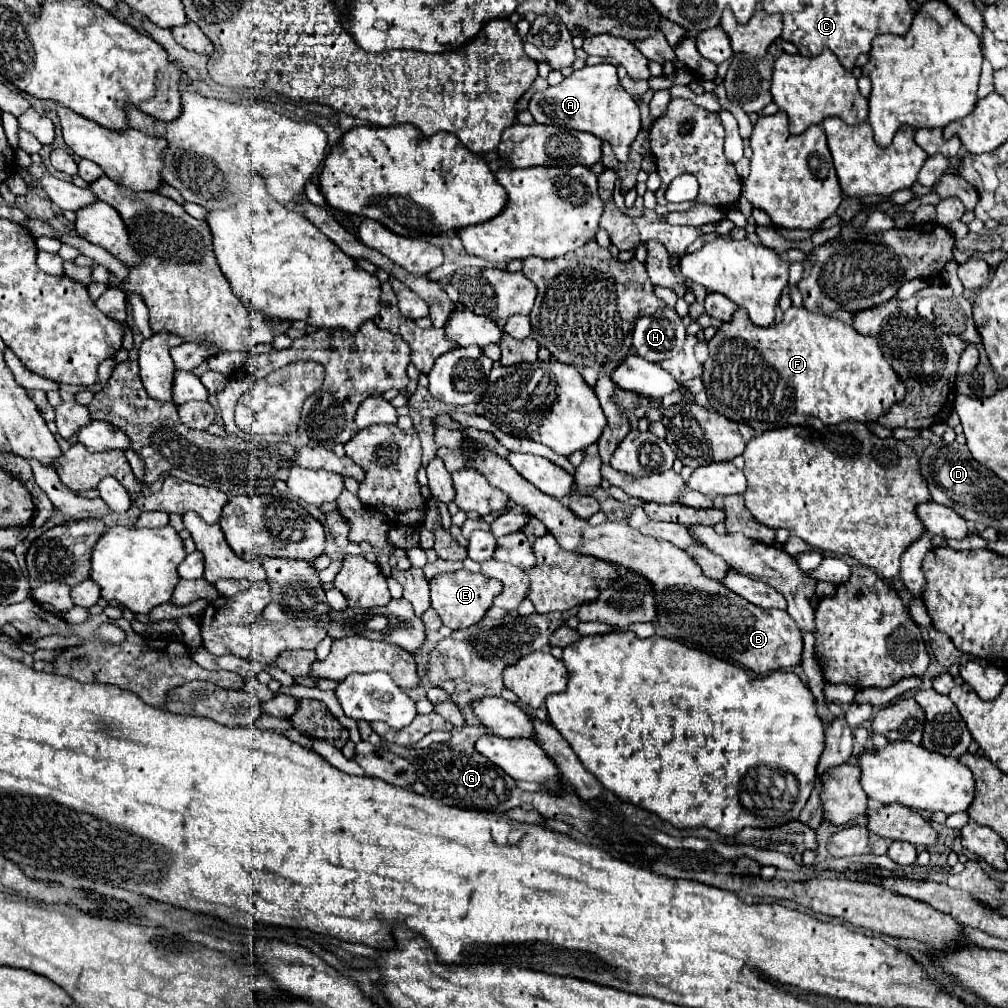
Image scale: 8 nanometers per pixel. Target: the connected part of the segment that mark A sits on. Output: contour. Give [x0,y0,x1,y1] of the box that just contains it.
[529,62,641,162]

